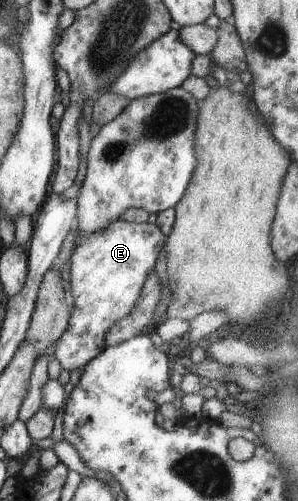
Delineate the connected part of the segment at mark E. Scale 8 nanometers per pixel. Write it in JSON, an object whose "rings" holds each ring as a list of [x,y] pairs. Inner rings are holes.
{"rings":[[[116,219],[106,228],[90,234],[79,234],[76,227],[73,230],[76,237],[68,259],[70,287],[66,293],[71,311],[52,353],[60,368],[68,372],[84,368],[99,355],[105,348],[106,331],[135,309],[140,289],[165,242],[158,227],[147,222],[134,224]]]}

